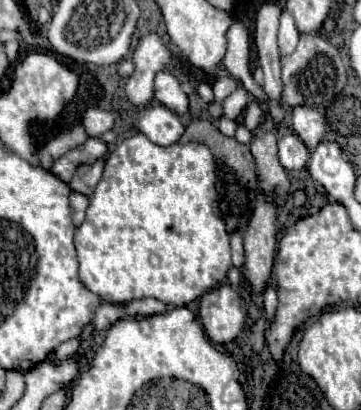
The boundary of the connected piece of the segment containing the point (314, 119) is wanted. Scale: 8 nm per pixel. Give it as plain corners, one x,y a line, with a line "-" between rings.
298,106
294,108
294,116
292,116
292,126
296,130
296,134
300,136
300,140
306,144
308,150
314,150
322,136
324,136
324,126
326,120
320,112
316,112
314,108
306,108
306,106

